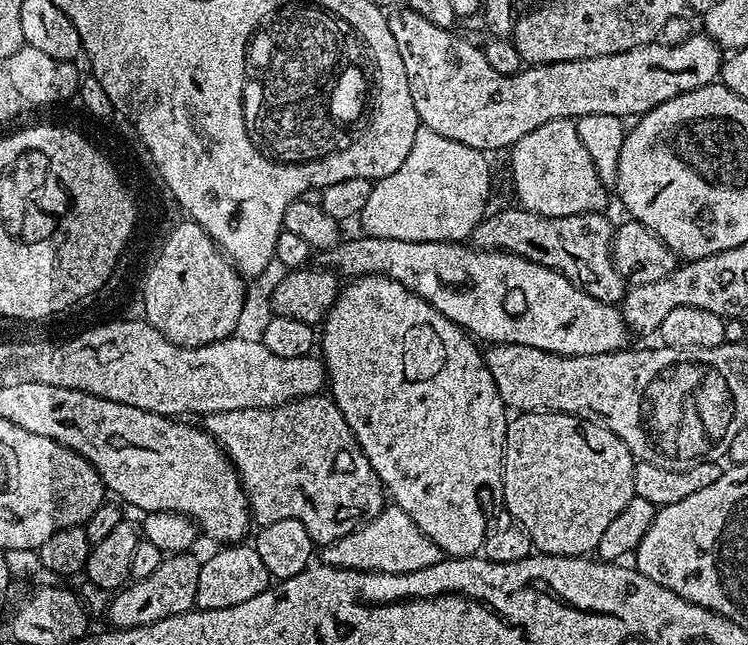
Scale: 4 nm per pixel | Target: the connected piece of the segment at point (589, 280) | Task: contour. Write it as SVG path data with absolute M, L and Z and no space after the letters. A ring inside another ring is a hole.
M513 206L486 215L473 230L470 240L477 248L518 254L530 262L538 262L538 266L546 266L565 276L571 284L578 285L583 292L590 294L590 298L619 305L624 299L626 281L618 274L612 261L614 224L606 217L604 212L587 212L554 218Z

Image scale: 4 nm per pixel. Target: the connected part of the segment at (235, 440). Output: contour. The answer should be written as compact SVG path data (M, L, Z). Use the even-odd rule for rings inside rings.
M317 394L315 396L301 396L283 404L277 408L247 408L246 410L226 410L225 412L215 412L212 416L205 416L202 420L202 427L205 432L210 433L221 448L228 453L228 459L236 468L236 473L240 476L240 483L243 484L245 492L248 493L248 506L252 514L252 519L260 528L270 526L274 522L282 522L282 518L294 518L306 526L310 534L313 545L327 546L336 543L337 540L346 538L354 530L358 530L364 524L376 517L386 506L386 493L384 485L381 484L378 474L370 466L362 446L354 438L342 410L338 410L336 401L328 394Z

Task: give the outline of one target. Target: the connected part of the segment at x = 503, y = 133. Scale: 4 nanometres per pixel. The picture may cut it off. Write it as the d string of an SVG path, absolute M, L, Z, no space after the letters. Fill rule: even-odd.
M412 8L395 9L389 15L388 21L390 22L390 31L394 34L394 46L398 46L398 54L402 54L402 66L406 66L406 78L410 82L410 98L414 98L414 110L418 110L418 118L421 125L429 127L436 134L442 135L443 138L453 139L454 142L460 142L463 146L477 148L478 151L485 154L492 154L495 148L511 149L513 144L517 144L522 138L526 138L526 134L530 134L530 130L538 130L538 126L542 126L551 120L572 120L586 114L614 114L621 118L629 118L628 116L639 118L645 112L654 110L654 106L662 106L662 102L670 102L670 98L674 98L678 94L686 94L690 90L698 90L702 86L713 83L720 75L722 49L719 44L714 43L706 34L688 36L685 40L678 41L677 44L653 42L651 44L643 44L642 46L634 46L634 50L626 50L618 54L606 54L598 58L567 60L557 64L528 66L521 71L515 72L513 76L507 76L506 74L498 74L498 70L494 70L494 66L490 66L490 62L486 62L483 47L477 46L475 48L470 41L463 40L460 36L455 36L455 31L452 28L434 26L434 22L430 22L430 18L418 14Z

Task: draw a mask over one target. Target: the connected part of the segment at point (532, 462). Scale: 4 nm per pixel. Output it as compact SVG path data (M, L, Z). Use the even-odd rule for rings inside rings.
M521 412L509 419L506 430L504 498L502 504L511 516L518 518L518 522L522 522L522 526L526 526L526 530L532 539L533 549L537 553L546 556L588 556L595 553L606 526L610 526L610 522L614 522L614 518L618 518L618 514L622 514L626 502L630 502L630 498L636 495L634 490L634 466L636 463L632 451L609 428L605 428L603 423L597 422L595 419L585 418L583 415L567 416L565 412Z

